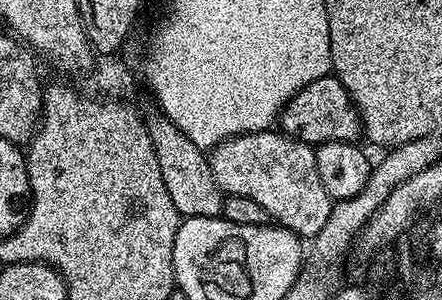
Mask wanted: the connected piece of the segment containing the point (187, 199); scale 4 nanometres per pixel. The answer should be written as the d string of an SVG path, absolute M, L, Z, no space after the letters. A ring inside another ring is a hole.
M153 111L146 114L145 122L152 138L153 149L157 152L160 162L161 177L169 197L173 200L180 216L220 216L225 198L220 187L213 179L212 167L208 154L195 145L185 133L174 125L163 113Z

